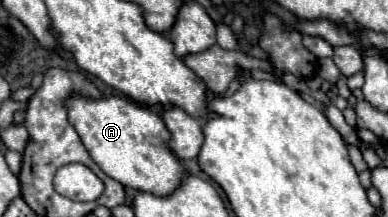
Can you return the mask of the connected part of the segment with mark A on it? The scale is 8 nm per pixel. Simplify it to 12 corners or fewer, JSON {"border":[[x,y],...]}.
{"border":[[125,97],[67,101],[105,175],[171,193],[189,173],[159,113]]}

